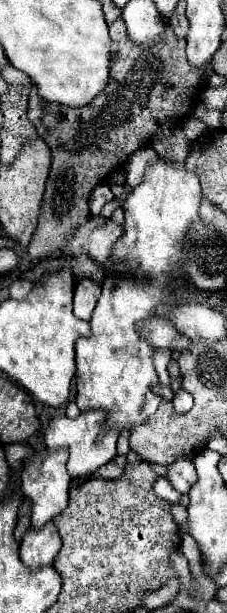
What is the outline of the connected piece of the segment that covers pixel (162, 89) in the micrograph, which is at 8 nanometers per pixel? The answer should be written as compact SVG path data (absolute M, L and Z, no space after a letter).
M117 19L109 27L109 35L113 39L111 77L109 77L105 91L99 93L91 105L81 107L81 109L71 109L71 107L59 107L55 103L43 103L37 97L35 87L29 95L29 113L27 115L33 121L33 125L37 127L39 137L45 139L45 143L49 145L51 159L53 159L37 231L33 233L33 239L29 243L29 257L33 257L33 259L53 255L55 251L59 251L67 245L67 239L75 231L75 227L89 219L89 195L91 195L93 187L99 185L101 181L105 181L107 175L119 171L127 163L127 159L131 157L133 151L145 147L163 121L177 119L177 117L181 119L185 113L189 113L189 109L197 103L199 91L203 87L201 85L203 77L197 71L193 71L193 67L189 65L189 61L185 57L185 41L175 37L171 27L167 27L161 41L157 41L153 45L133 45L133 41L129 41L129 37L125 33L123 19Z

